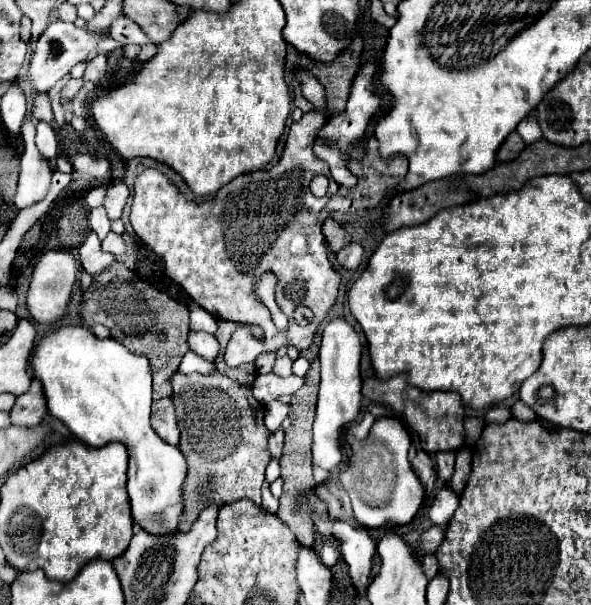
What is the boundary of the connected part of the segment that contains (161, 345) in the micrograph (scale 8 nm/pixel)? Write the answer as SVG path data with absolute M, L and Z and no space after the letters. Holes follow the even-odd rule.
M117 260L115 264L111 264L111 268L107 268L107 272L101 272L97 278L93 278L89 290L83 290L79 320L87 328L91 328L93 324L107 326L111 330L111 338L127 346L131 352L145 354L149 358L153 372L153 400L171 394L171 374L177 372L181 358L189 350L189 314L185 304L157 290L147 280L141 280L131 268ZM159 332L165 334L161 340L157 338Z

